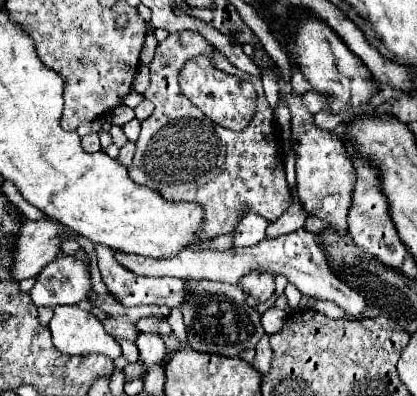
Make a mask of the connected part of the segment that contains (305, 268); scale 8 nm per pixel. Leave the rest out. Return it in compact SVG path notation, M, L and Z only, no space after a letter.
M299 228L297 232L279 236L279 238L265 238L261 244L253 248L229 248L229 250L183 250L175 258L167 260L155 260L155 258L145 258L137 254L125 254L115 250L115 260L125 266L127 270L135 272L137 276L173 276L173 278L187 278L187 280L221 280L229 284L237 284L241 276L257 270L257 272L273 272L283 274L291 284L295 284L305 296L315 296L321 300L333 300L339 304L351 318L361 318L363 310L367 306L364 297L349 288L343 280L339 280L333 270L329 268L327 258L323 256L321 248L315 242L315 234L307 232L305 228Z

